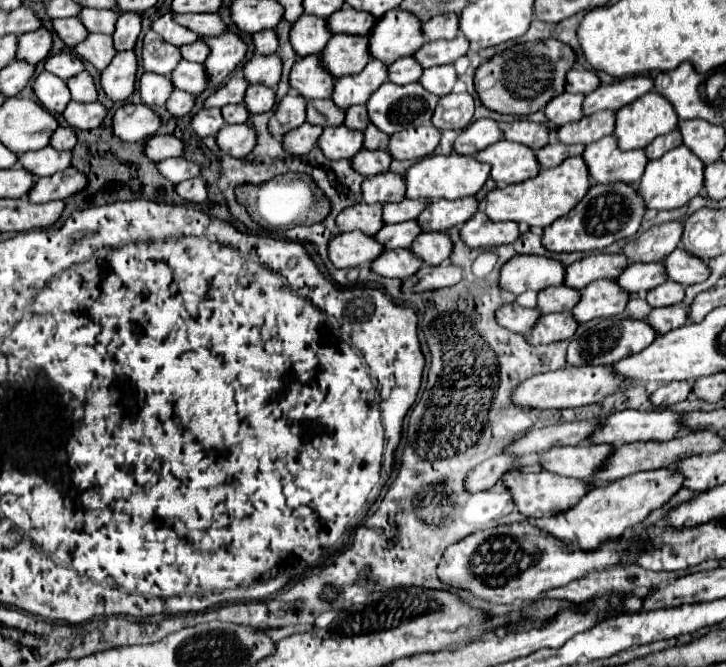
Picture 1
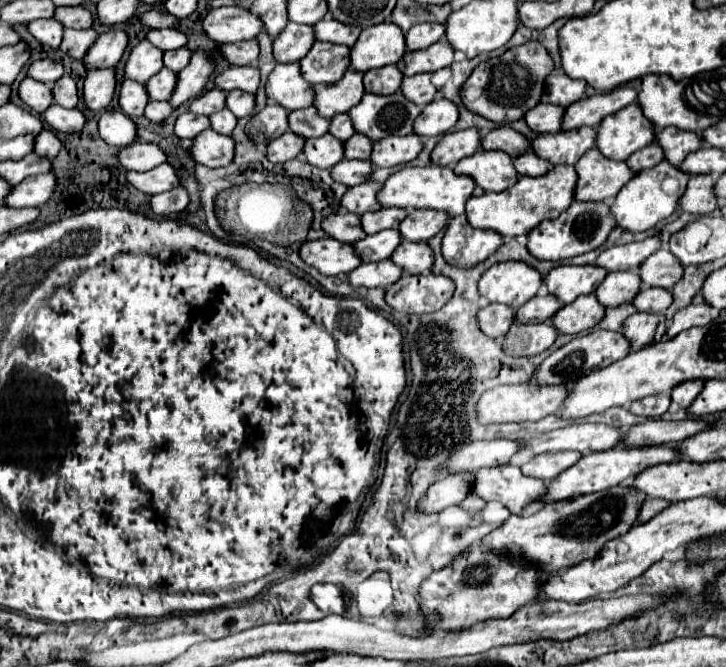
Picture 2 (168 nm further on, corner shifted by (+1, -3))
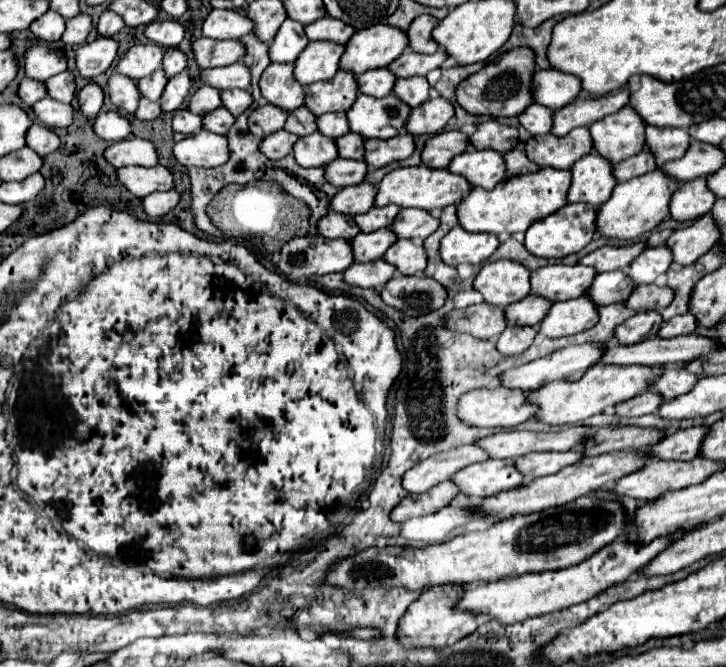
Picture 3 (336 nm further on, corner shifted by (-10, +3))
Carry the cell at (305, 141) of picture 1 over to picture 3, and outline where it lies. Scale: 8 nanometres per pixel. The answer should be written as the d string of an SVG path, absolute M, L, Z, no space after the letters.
M280 130L278 134L270 134L262 140L260 150L270 158L270 160L280 160L292 154L292 146L296 144L296 134L288 134L286 130Z

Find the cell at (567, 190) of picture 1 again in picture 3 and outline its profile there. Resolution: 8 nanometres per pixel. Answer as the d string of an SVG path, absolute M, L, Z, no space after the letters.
M544 168L536 174L512 176L500 182L494 190L472 188L472 192L458 204L460 226L468 232L488 232L488 234L516 234L528 230L532 222L546 218L560 206L568 204L568 186L572 184L570 170Z

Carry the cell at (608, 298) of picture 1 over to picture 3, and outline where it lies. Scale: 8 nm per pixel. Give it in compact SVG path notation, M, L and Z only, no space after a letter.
M588 296L566 302L554 302L540 324L540 334L548 338L572 336L596 326L596 318L600 318L598 306Z

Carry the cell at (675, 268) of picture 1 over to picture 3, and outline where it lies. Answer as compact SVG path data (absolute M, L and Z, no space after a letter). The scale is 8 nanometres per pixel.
M666 246L646 248L628 268L634 284L652 284L660 274L666 274L672 264L672 252Z

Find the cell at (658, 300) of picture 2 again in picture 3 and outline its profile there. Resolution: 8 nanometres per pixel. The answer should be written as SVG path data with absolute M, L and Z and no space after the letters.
M642 284L636 286L630 298L626 300L626 306L630 306L636 312L644 310L658 310L662 312L668 308L674 300L674 292L668 286L656 286L656 284Z

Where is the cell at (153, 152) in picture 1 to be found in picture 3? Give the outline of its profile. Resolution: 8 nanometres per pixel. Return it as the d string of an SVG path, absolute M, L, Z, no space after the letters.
M130 138L130 140L114 142L106 150L106 158L116 168L122 168L122 166L156 166L158 164L158 154L156 154L154 144L150 140L142 140L142 138Z

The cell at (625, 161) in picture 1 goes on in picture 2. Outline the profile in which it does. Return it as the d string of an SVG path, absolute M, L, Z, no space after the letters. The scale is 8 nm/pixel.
M595 148L579 158L575 172L575 200L579 202L613 200L621 186L633 178L633 172L629 172L629 166L625 162L605 160L605 156L601 156Z

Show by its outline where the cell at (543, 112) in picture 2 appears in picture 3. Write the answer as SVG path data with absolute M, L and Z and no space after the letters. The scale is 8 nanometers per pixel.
M532 104L528 106L518 118L520 118L520 124L534 136L538 134L548 134L552 132L552 110L548 110L546 106L540 106L540 104Z

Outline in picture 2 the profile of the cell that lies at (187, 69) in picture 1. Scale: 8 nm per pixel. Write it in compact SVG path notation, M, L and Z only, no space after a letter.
M163 68L155 76L151 76L145 82L149 100L167 100L169 92L173 92L173 80L175 80L175 72L167 72L167 68Z

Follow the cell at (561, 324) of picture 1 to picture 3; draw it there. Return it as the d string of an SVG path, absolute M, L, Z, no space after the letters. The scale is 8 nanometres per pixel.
M512 326L512 328L506 328L498 342L496 342L496 348L504 354L504 356L514 356L514 354L522 354L524 350L528 350L532 344L534 344L534 338L538 334L538 328L534 326Z

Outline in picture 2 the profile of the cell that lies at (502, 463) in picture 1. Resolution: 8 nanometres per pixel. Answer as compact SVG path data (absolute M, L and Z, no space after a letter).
M457 474L457 476L445 476L429 486L421 502L417 504L419 512L441 512L443 508L461 504L465 496L469 494L469 476L473 474Z

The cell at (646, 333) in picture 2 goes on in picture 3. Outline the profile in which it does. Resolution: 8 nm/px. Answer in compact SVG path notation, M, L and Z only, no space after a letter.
M656 310L638 312L636 316L632 316L626 322L622 322L616 328L614 336L618 338L620 344L636 344L636 342L642 342L644 338L652 336L662 322L664 320L662 320L660 312L656 312Z

